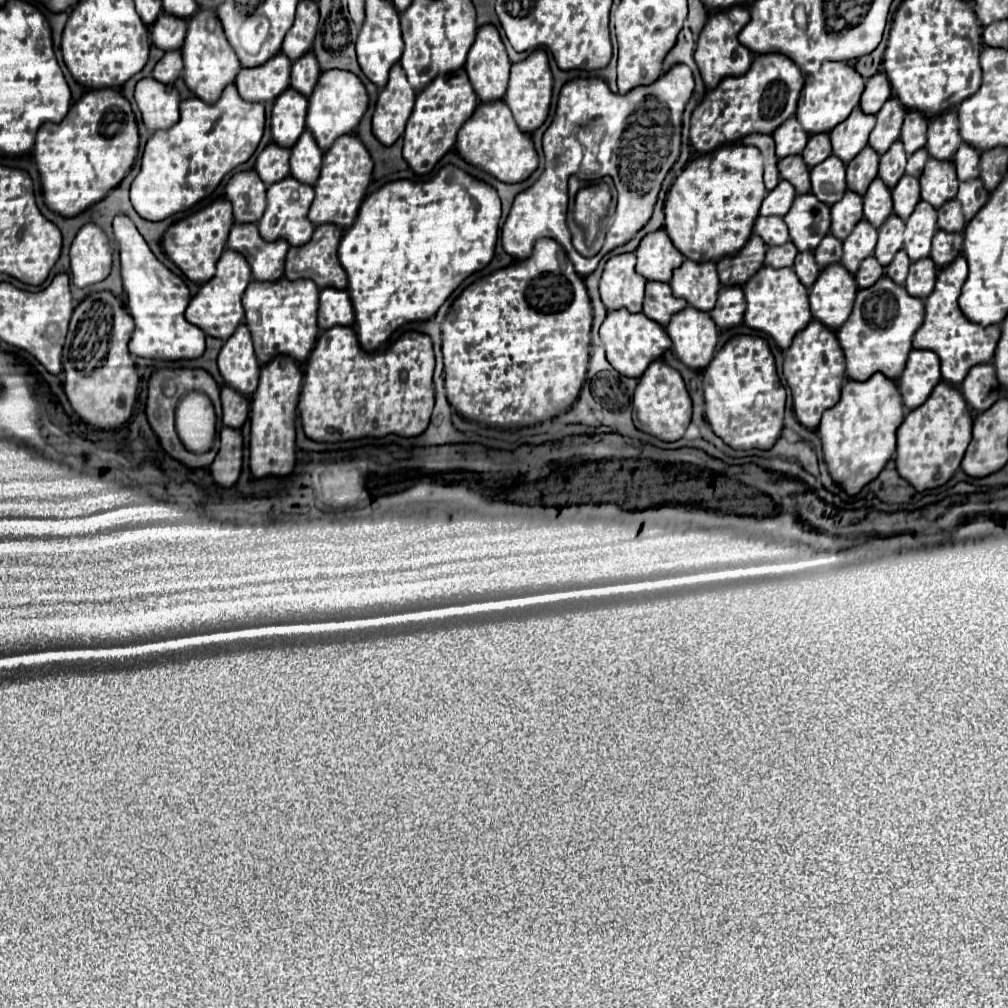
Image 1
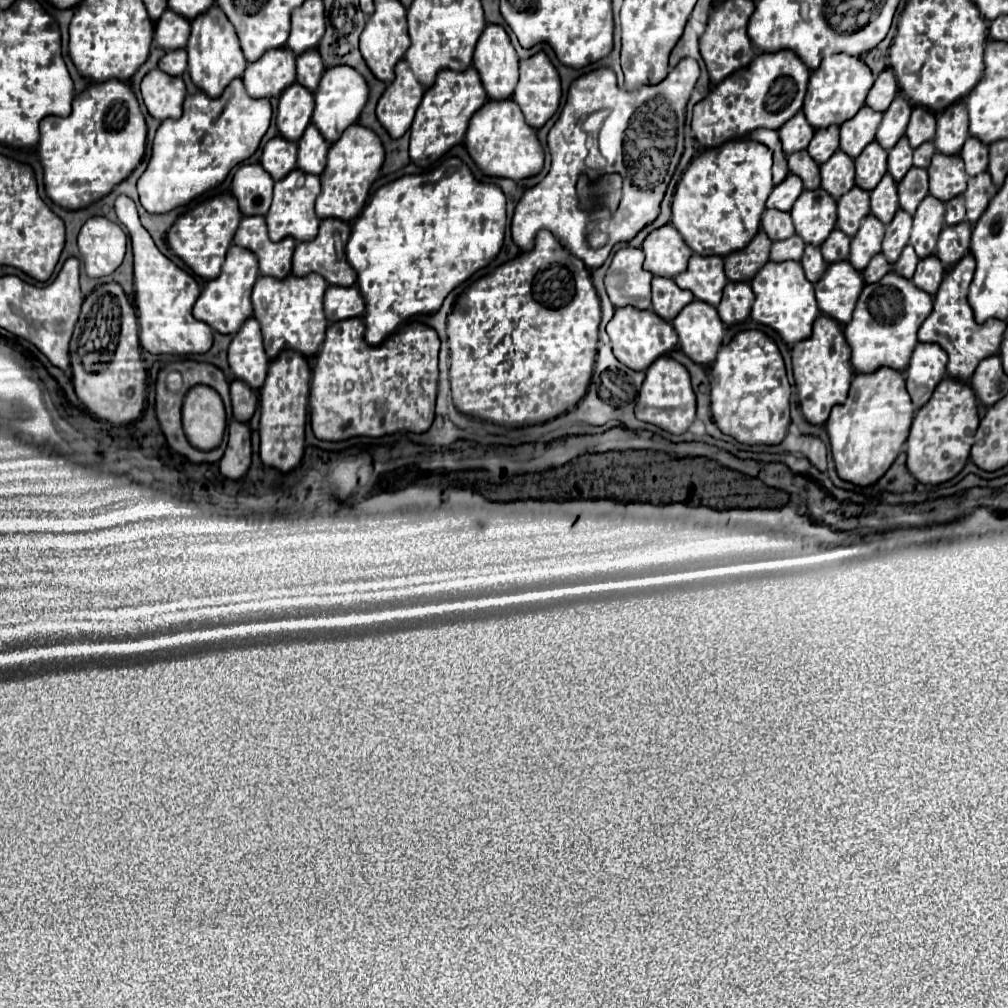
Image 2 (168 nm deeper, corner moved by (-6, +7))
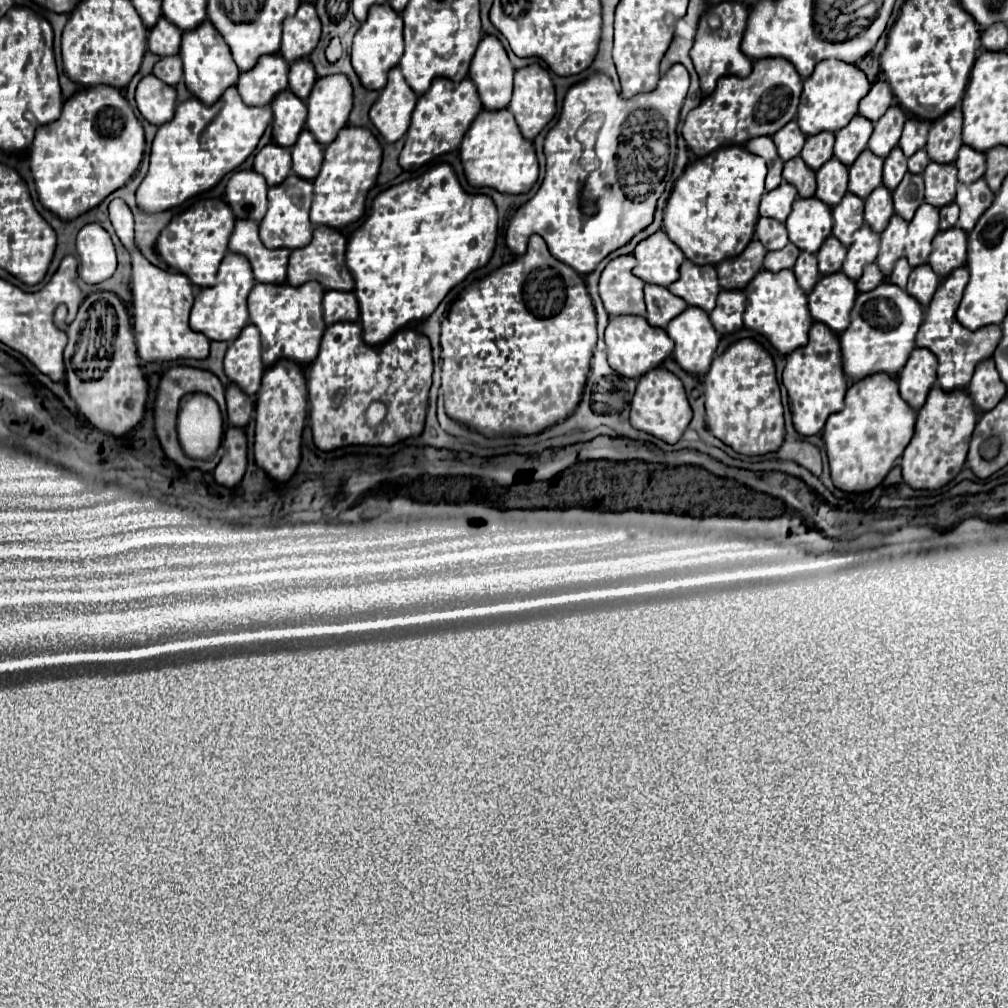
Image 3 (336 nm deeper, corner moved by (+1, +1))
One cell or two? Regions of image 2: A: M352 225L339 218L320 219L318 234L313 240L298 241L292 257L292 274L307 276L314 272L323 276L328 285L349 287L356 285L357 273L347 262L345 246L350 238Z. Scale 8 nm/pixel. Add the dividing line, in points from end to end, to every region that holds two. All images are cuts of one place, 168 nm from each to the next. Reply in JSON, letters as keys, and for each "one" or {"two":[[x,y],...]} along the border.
{"A":"one"}

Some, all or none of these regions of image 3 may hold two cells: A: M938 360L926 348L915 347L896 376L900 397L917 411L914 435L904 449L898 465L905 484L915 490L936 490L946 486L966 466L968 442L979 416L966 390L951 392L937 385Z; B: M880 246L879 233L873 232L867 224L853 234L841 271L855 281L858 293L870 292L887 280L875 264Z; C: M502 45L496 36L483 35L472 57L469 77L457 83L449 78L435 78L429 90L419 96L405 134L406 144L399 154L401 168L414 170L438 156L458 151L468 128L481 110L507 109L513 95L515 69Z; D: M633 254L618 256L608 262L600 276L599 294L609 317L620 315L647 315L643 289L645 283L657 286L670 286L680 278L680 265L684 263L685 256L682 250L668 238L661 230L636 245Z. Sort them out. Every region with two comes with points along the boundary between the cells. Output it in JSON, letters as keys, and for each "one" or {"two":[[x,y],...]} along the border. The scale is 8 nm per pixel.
{"A":{"two":[[935,383],[929,389],[926,399],[918,411]]},"B":{"two":[[874,263],[868,263],[863,268],[859,278],[854,280]]},"C":{"two":[[469,76],[477,92],[483,108]]},"D":{"two":[[633,254],[635,264],[631,271],[644,283]]}}

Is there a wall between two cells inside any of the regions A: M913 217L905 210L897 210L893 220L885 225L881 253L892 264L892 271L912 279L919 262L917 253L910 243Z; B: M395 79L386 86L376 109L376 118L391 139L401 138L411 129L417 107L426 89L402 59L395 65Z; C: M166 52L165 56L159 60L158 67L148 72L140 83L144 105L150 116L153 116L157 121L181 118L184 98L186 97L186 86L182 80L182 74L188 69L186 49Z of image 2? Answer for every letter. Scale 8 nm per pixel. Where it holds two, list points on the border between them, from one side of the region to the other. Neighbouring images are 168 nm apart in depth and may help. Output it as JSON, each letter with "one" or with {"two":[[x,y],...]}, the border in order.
{"A":{"two":[[909,242],[900,251],[892,264]]},"B":"one","C":{"two":[[157,67],[170,75],[179,75],[181,77]]}}

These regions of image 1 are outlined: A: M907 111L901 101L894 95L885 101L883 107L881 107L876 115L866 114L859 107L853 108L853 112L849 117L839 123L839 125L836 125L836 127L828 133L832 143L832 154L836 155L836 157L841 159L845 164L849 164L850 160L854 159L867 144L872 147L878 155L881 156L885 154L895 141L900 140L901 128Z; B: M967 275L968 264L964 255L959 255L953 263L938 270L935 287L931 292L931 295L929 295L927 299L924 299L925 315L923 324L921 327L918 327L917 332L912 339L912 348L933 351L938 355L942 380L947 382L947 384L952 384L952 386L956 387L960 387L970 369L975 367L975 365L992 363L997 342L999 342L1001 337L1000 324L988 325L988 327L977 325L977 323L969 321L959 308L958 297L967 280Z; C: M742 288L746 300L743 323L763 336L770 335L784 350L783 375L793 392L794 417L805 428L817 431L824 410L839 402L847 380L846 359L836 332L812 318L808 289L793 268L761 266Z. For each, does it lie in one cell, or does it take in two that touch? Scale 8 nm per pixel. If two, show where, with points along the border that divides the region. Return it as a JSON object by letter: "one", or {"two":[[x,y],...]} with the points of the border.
{"A":{"two":[[876,115],[874,126],[867,139],[868,143]]},"B":"one","C":{"two":[[813,319],[792,339],[790,345],[784,350]]}}

